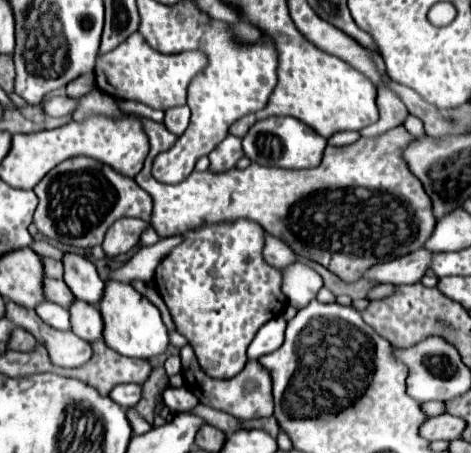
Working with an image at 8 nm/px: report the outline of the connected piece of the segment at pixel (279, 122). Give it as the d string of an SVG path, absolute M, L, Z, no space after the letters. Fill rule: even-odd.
M268 117L256 121L252 129L244 135L244 155L260 165L286 167L286 169L310 169L316 167L322 159L326 139L320 137L312 127L294 119L294 117Z

